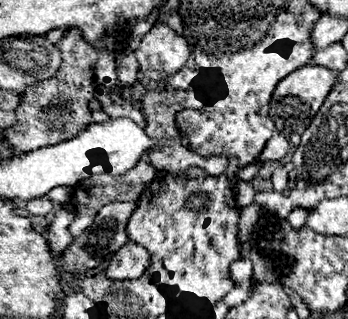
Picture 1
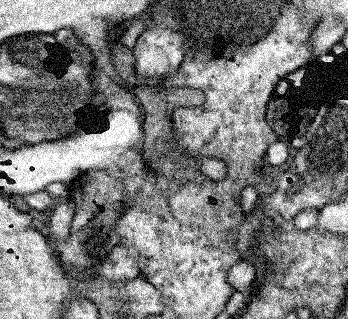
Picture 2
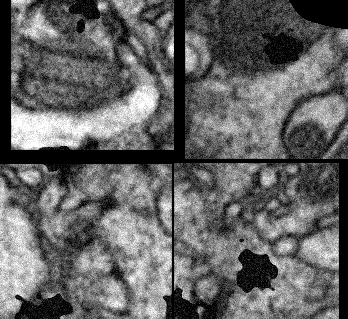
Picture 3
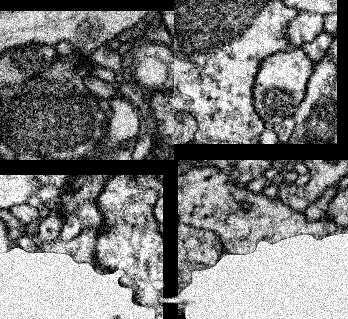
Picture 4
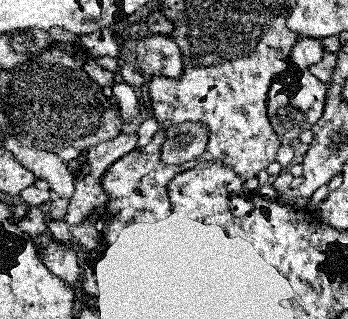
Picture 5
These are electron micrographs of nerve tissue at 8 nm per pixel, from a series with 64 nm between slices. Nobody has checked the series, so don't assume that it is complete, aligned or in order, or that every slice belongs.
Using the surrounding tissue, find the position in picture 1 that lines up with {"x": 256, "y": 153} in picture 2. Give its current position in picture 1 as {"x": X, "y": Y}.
{"x": 257, "y": 148}

